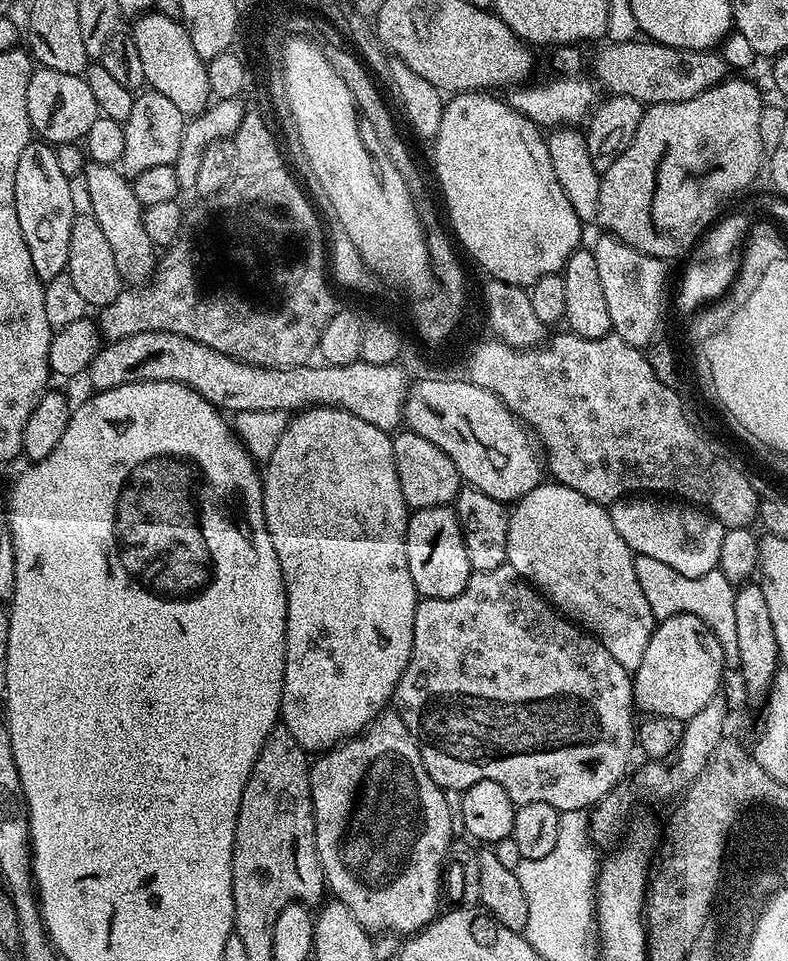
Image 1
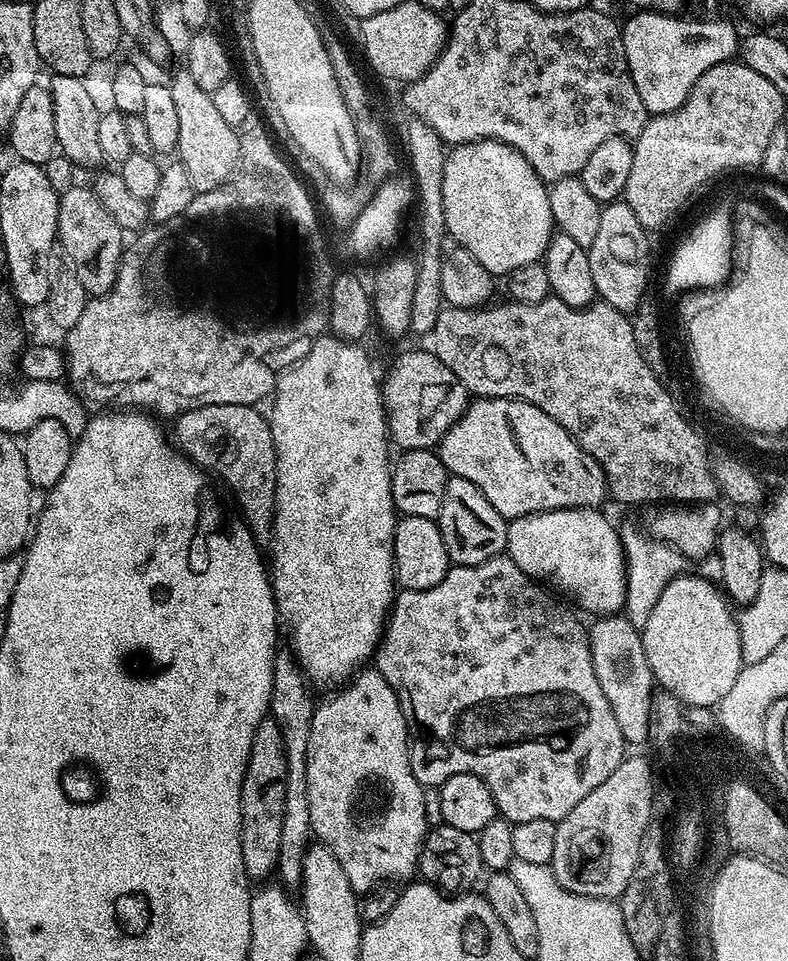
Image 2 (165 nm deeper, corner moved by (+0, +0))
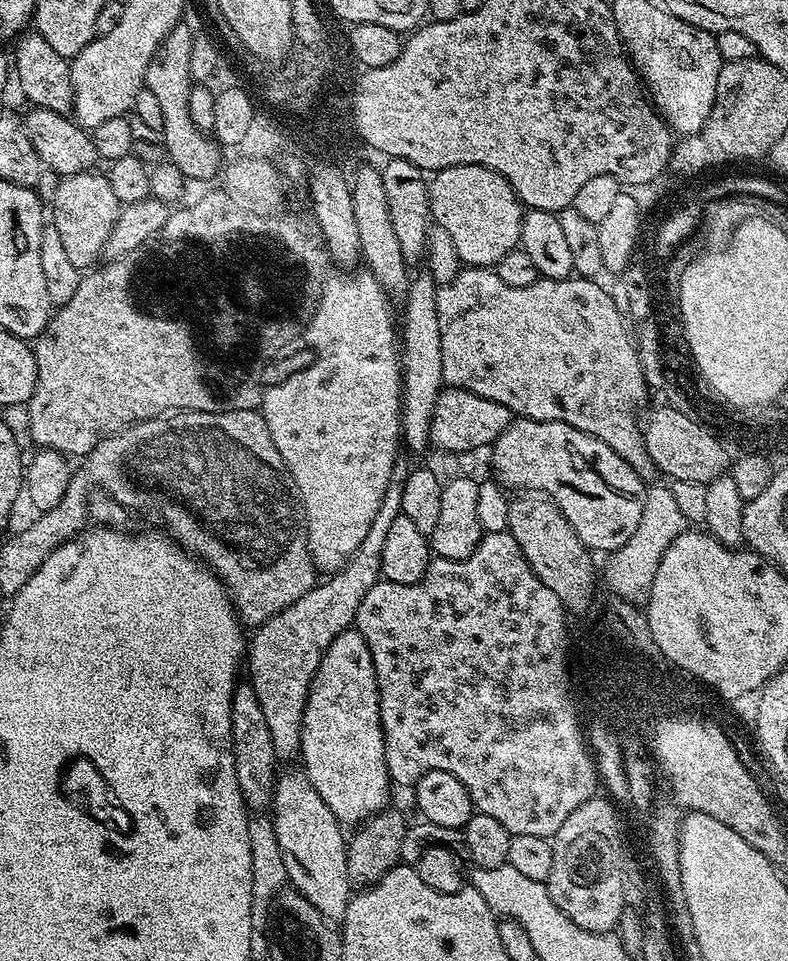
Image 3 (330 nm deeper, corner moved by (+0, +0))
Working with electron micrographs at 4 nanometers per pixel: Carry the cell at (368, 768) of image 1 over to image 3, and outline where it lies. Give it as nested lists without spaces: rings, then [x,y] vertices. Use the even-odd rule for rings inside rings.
[[[349,630],[335,636],[314,674],[302,718],[299,759],[304,760],[304,775],[341,825],[359,826],[389,807],[378,682],[360,632]]]

